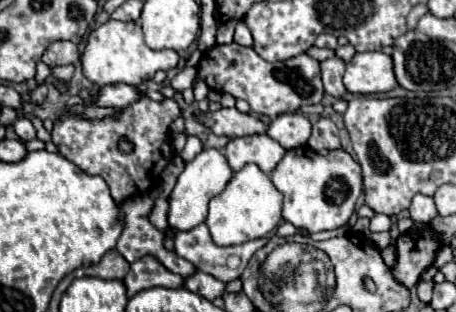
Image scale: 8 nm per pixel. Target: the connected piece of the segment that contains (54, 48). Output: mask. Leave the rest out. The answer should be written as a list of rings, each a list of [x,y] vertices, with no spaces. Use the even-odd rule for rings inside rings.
[[[55,40],[55,44],[51,44],[47,48],[47,52],[43,52],[41,60],[47,66],[57,66],[57,64],[77,64],[79,62],[79,46],[71,44],[69,40]]]

